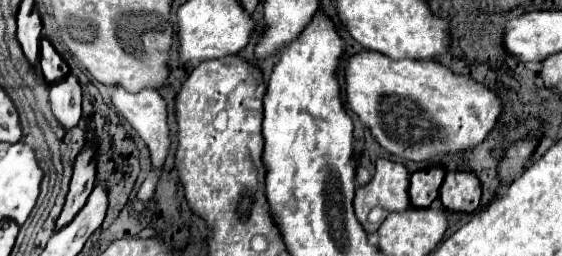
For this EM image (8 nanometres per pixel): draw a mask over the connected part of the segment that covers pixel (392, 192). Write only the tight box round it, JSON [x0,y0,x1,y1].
[355,159,411,233]

